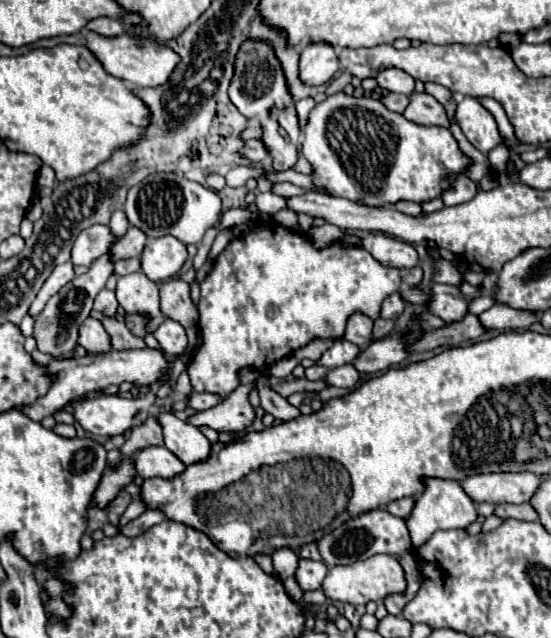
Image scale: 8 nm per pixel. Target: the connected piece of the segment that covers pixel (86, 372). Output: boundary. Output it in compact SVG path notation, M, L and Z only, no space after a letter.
M131 349L131 351L109 351L103 355L85 355L77 359L61 359L51 361L49 365L51 375L55 375L55 383L45 397L39 397L31 407L25 407L23 413L33 421L41 421L69 403L73 397L89 393L93 389L105 389L107 385L121 385L123 381L137 383L143 387L153 385L163 375L169 373L169 359L161 349Z

